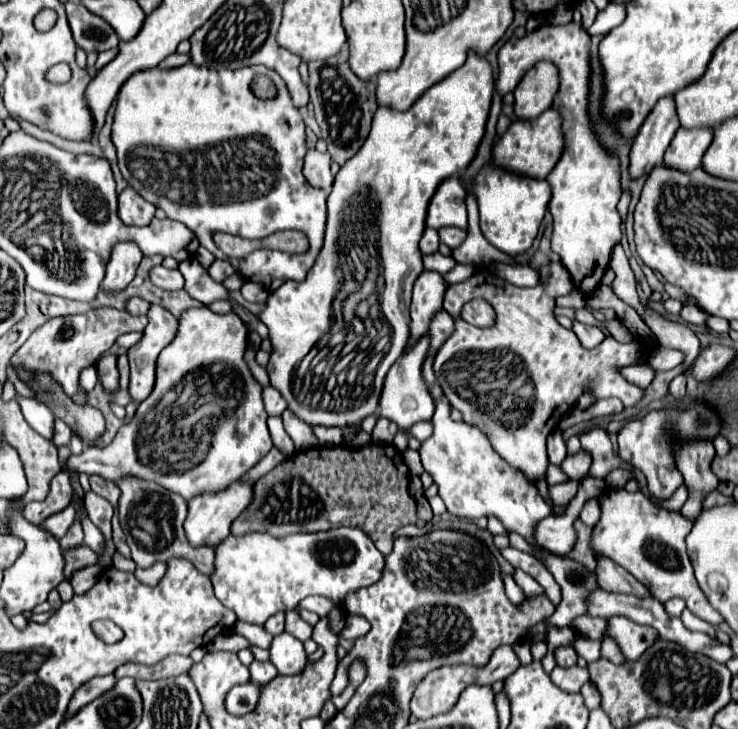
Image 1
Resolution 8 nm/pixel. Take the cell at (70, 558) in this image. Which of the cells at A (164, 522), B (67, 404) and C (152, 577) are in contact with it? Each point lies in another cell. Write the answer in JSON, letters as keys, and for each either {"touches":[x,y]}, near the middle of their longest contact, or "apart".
{"A":"apart","B":"apart","C":"apart"}

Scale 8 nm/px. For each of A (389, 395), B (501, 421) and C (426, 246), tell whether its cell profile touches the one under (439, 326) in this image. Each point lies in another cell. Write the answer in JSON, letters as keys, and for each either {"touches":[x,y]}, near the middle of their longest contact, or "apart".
{"A":{"touches":[431,339]},"B":{"touches":[453,324]},"C":"apart"}

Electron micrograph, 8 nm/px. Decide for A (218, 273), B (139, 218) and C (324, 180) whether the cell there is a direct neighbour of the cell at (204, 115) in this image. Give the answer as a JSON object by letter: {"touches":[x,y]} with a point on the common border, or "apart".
{"A":{"touches":[232,265]},"B":{"touches":[142,196]},"C":{"touches":[306,179]}}

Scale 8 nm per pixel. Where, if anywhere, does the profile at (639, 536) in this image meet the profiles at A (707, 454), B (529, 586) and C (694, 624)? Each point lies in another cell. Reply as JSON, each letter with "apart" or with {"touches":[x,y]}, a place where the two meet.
{"A":{"touches":[685,516]},"B":"apart","C":{"touches":[700,617]}}

